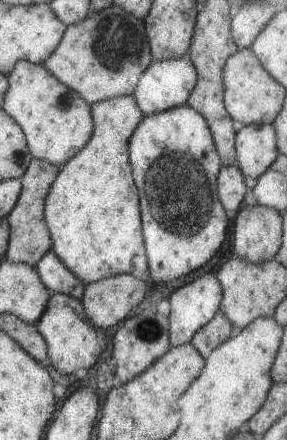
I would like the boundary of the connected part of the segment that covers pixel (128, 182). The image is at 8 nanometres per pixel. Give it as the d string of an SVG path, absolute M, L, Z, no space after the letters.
M132 96L90 104L94 123L89 141L59 167L44 199L51 251L85 285L119 274L149 281L137 191L129 169L129 136L144 116Z

